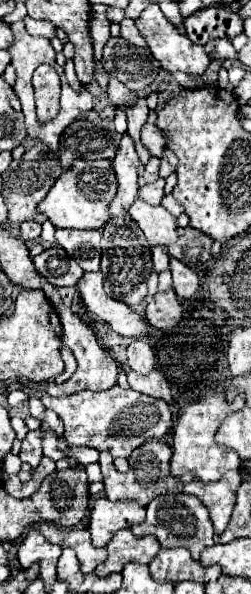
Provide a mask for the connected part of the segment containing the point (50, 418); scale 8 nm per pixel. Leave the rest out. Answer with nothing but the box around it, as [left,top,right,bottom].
[44,409,64,437]

